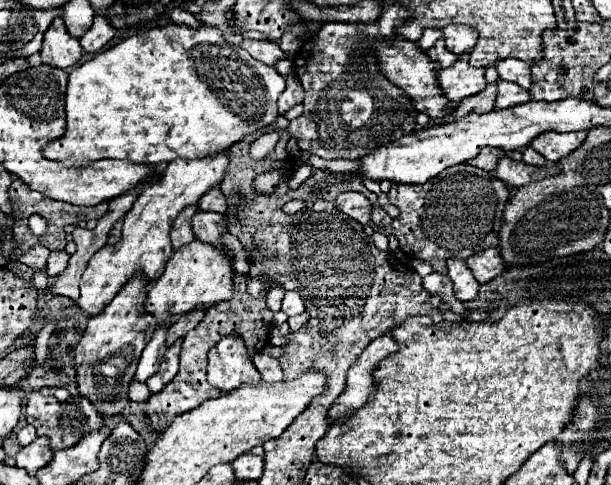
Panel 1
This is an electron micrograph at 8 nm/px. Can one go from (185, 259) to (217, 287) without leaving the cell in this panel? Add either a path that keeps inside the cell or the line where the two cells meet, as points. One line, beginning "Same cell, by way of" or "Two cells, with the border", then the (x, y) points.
Same cell, by way of (198, 277)

